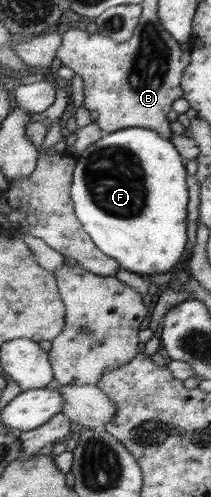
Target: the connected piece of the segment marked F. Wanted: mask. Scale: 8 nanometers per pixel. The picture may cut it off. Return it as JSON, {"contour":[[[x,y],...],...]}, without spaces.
{"contour":[[[128,127],[84,148],[72,171],[70,198],[75,217],[96,248],[134,274],[168,272],[186,246],[185,161],[153,130]]]}

